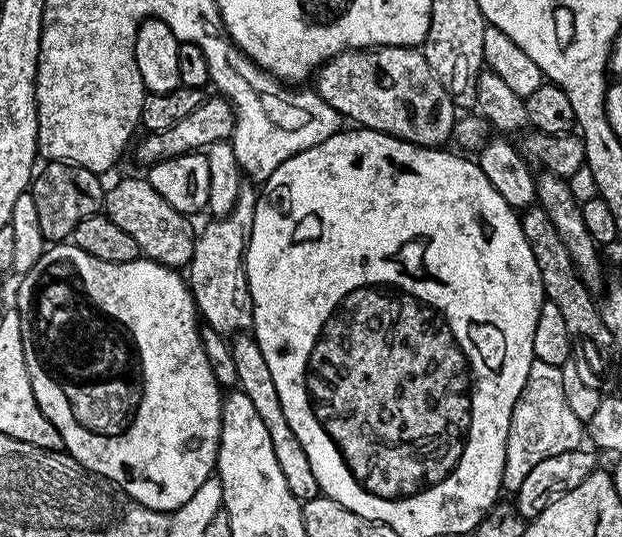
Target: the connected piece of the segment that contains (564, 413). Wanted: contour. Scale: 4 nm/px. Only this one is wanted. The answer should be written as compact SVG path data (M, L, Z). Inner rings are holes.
M532 361L529 375L525 379L525 387L521 387L521 395L513 407L513 415L509 423L509 435L505 447L505 467L503 468L503 489L517 491L521 483L525 483L525 475L542 463L544 459L553 459L553 455L561 455L561 451L573 451L580 448L585 441L585 425L573 415L569 402L565 400L565 386L562 385L563 370L560 366Z

